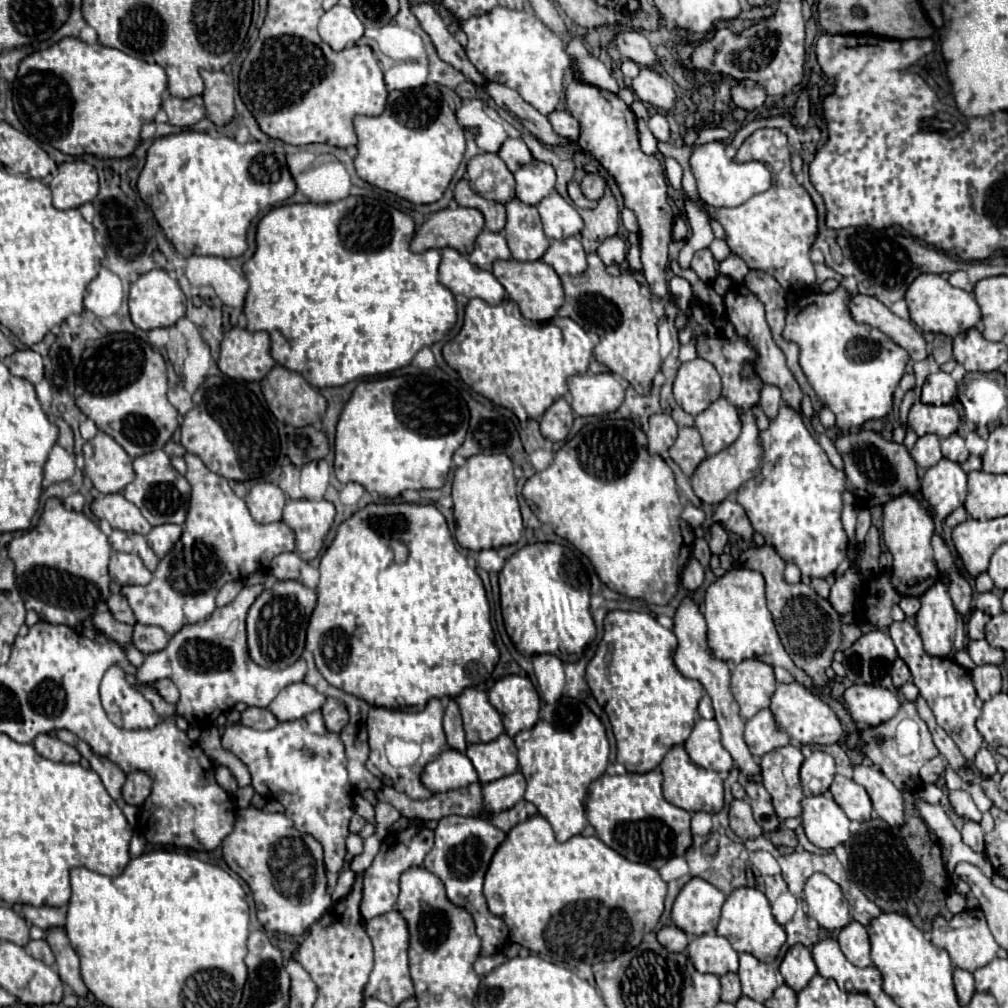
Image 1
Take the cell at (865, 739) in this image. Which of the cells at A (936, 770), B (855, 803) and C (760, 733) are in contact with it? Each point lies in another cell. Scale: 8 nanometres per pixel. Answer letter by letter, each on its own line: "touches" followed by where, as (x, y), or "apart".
A: touches (923, 765)
B: apart
C: apart

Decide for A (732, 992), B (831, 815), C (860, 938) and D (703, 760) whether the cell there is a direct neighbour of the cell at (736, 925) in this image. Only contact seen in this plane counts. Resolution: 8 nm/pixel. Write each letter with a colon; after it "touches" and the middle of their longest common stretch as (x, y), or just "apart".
A: apart
B: apart
C: apart
D: apart

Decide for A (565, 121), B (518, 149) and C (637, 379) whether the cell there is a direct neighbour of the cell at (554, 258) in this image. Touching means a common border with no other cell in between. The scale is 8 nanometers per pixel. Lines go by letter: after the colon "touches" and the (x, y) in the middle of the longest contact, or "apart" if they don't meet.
A: apart
B: apart
C: touches (579, 273)

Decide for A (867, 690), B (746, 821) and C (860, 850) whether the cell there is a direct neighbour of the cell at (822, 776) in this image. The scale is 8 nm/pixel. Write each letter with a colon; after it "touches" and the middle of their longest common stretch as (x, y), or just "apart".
A: apart
B: apart
C: apart

